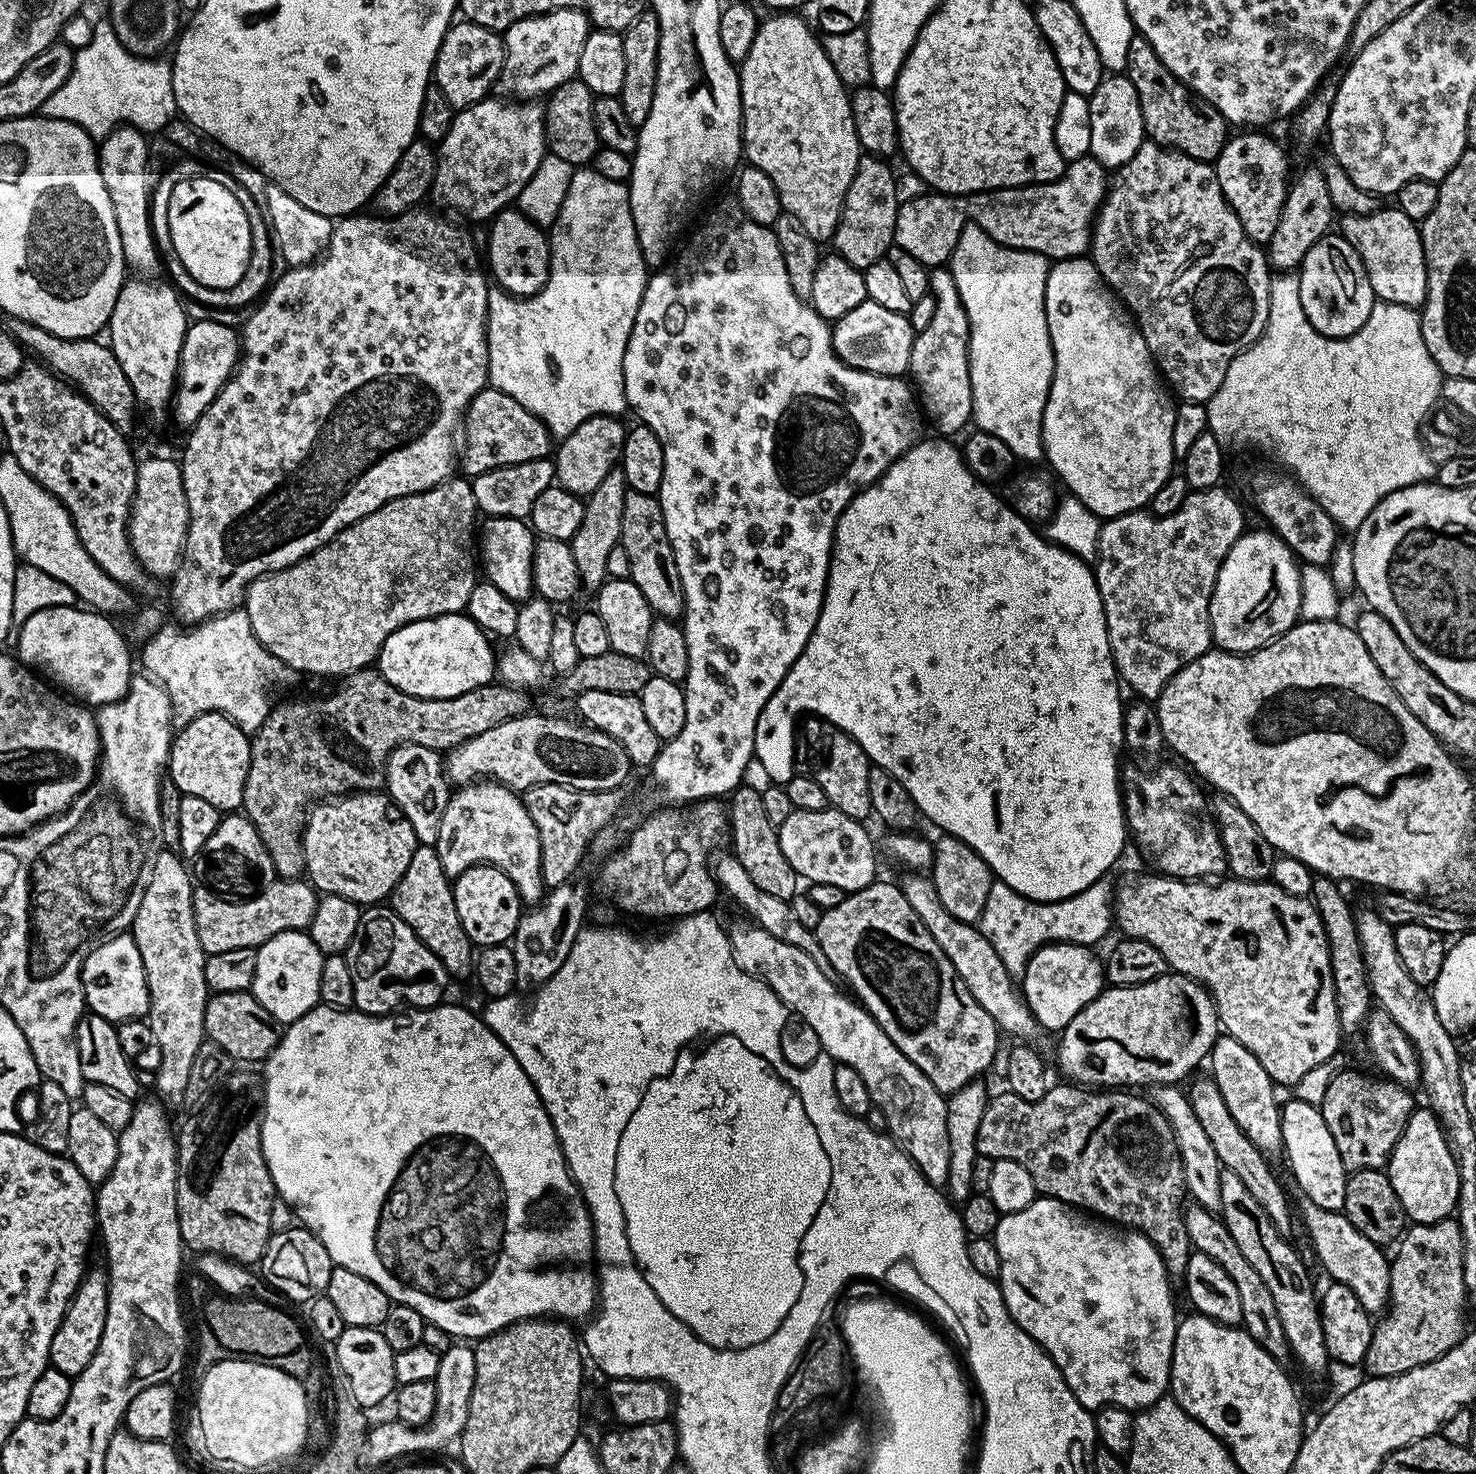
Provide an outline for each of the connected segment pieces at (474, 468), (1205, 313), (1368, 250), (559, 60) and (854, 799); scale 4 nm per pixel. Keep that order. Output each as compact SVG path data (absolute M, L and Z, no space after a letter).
M485 386L470 402L468 411L464 414L462 421L462 468L464 464L469 477L518 462L543 460L553 451L553 448L554 437L548 431L548 427L537 416L530 414L530 410L526 410L526 406L522 406L522 402L514 402L514 398L510 398L510 394L502 394L502 390L497 388Z
M1146 142L1130 158L1128 164L1115 169L1110 180L1110 187L1104 203L1096 214L1092 226L1092 243L1090 245L1090 259L1096 264L1096 268L1102 274L1102 278L1108 281L1108 287L1124 301L1130 309L1140 333L1146 338L1146 346L1150 350L1157 369L1179 399L1184 402L1207 402L1213 394L1222 386L1226 378L1228 363L1235 358L1243 348L1249 348L1260 337L1266 326L1268 307L1270 306L1270 286L1273 273L1270 271L1268 257L1261 245L1255 244L1242 230L1242 222L1238 222L1238 214L1234 214L1232 207L1226 202L1222 194L1222 186L1218 186L1216 169L1209 161L1195 160L1181 152L1173 152L1170 148L1164 148L1161 144Z
M1395 206L1381 207L1378 212L1371 212L1365 216L1344 216L1341 219L1339 231L1344 239L1354 246L1358 258L1364 263L1366 274L1370 278L1373 297L1386 304L1401 304L1407 308L1419 309L1426 298L1428 279L1426 278L1426 262L1424 261L1424 247L1420 241L1420 229L1417 221L1406 218L1402 210Z
M555 8L541 16L516 20L502 34L504 65L498 88L505 97L521 101L547 97L578 73L578 58L590 31L590 21L579 8Z
M801 723L796 733L796 760L804 764L812 760L810 775L818 782L818 786L822 786L831 807L861 822L873 815L870 802L870 770L873 765L853 736L839 730L828 730L820 740L820 752L812 756L812 728Z

